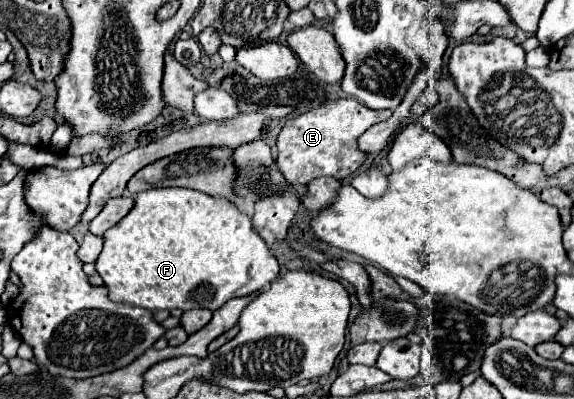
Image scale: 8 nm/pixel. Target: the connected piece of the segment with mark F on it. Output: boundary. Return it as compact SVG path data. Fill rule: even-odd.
M158 188L136 194L134 210L104 234L104 250L96 260L96 270L110 288L110 300L130 306L158 310L218 310L230 298L268 290L278 276L278 262L266 242L252 230L246 216L228 198L212 198L188 188Z

